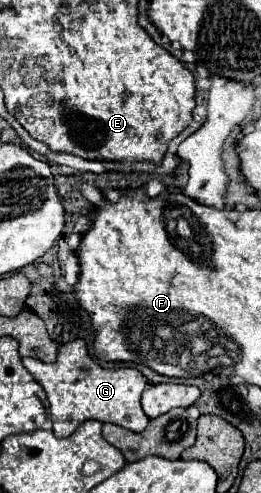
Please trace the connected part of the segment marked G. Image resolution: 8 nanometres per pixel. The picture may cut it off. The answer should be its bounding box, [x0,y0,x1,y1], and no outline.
[23,340,149,438]

